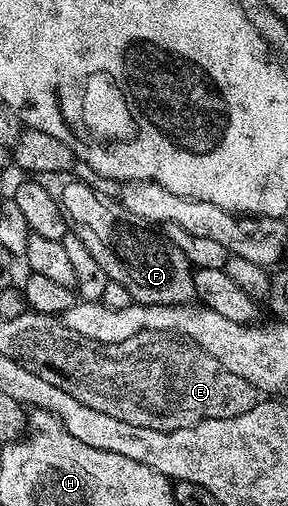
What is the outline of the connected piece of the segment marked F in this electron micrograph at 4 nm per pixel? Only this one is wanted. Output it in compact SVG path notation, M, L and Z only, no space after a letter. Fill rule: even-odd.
M45 172L38 182L61 208L70 233L81 236L85 248L105 268L108 279L127 288L129 296L140 306L186 306L195 298L195 270L191 261L165 236L162 229L133 216L114 197L94 190L87 182L71 178L70 173Z

